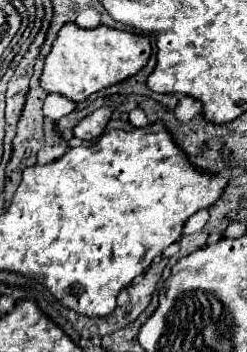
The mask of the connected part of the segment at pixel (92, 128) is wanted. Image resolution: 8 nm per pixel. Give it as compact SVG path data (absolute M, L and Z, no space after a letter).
M102 107L96 109L94 113L90 113L88 117L84 117L76 127L74 127L74 137L82 139L82 141L92 141L96 137L100 137L104 133L106 123L110 121L112 109L110 107Z

